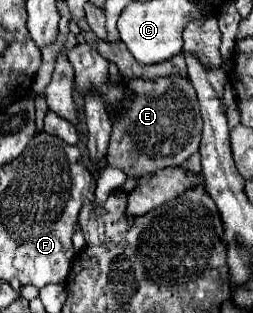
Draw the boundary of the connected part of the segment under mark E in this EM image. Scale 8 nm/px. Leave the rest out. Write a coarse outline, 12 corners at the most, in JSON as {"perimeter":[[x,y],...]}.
{"perimeter":[[188,77],[132,79],[108,165],[140,179],[198,153]]}

